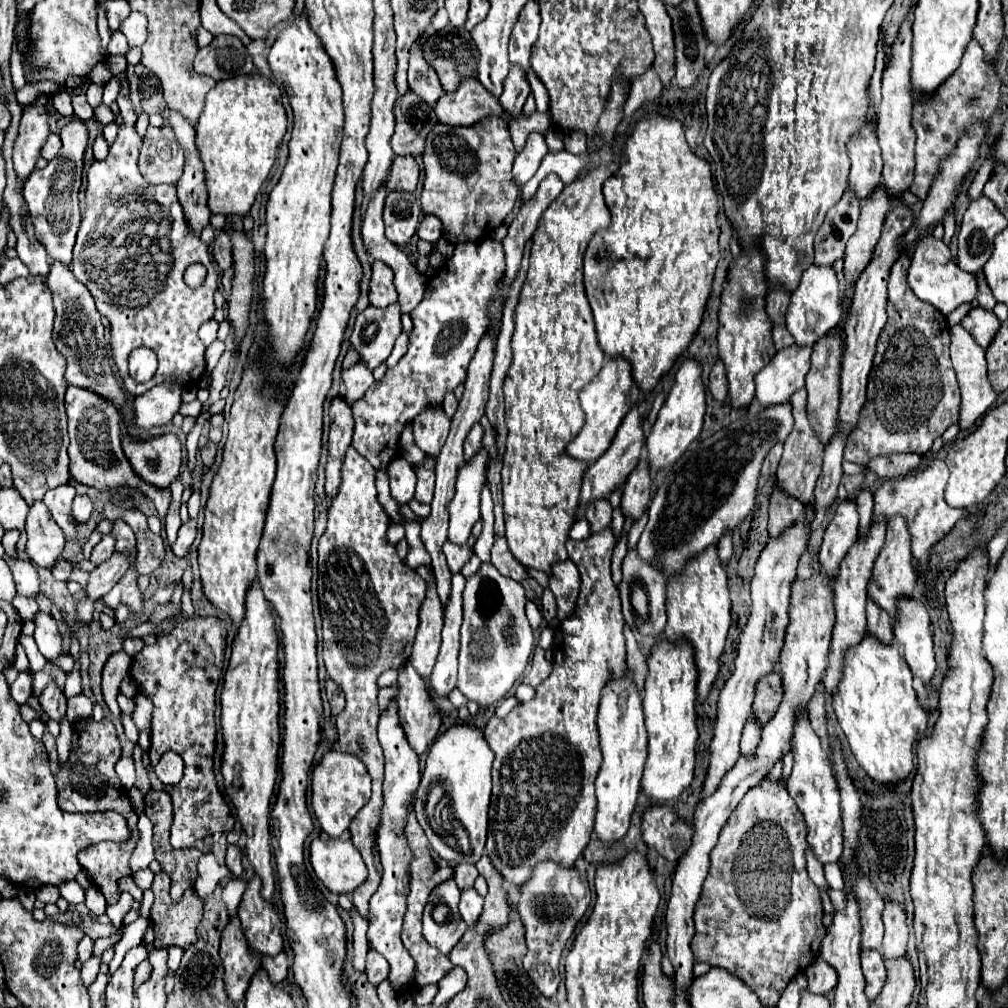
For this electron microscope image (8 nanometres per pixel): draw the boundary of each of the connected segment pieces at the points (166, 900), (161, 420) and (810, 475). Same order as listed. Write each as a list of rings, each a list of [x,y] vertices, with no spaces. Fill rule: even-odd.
[[[164,872],[154,876],[154,884],[152,884],[152,892],[154,892],[154,906],[152,906],[152,926],[156,932],[154,938],[154,946],[162,948],[162,946],[180,946],[186,948],[190,944],[196,942],[196,926],[202,920],[202,900],[194,894],[194,890],[190,888],[184,896],[182,902],[174,904],[170,900],[170,878],[166,878]]]
[[[162,382],[134,400],[134,426],[138,430],[152,430],[156,424],[168,426],[180,410],[182,386],[176,382]]]
[[[804,388],[798,390],[790,398],[790,404],[794,406],[796,426],[794,426],[794,432],[790,434],[790,438],[784,442],[784,454],[782,454],[776,476],[778,476],[778,486],[784,494],[790,494],[790,498],[798,498],[804,506],[808,506],[812,500],[812,490],[814,490],[816,478],[820,476],[820,470],[822,470],[824,450],[822,450],[822,444],[816,440],[814,430],[806,418],[806,390]]]

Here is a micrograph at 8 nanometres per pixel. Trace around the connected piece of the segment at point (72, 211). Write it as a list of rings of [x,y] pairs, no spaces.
[[[72,118],[62,130],[62,148],[54,160],[48,162],[46,168],[34,170],[30,178],[24,182],[24,200],[28,202],[30,216],[34,222],[36,238],[44,244],[48,256],[62,264],[70,264],[72,248],[76,240],[76,232],[80,226],[80,206],[78,206],[78,192],[82,184],[82,168],[84,168],[84,152],[88,146],[88,126]]]

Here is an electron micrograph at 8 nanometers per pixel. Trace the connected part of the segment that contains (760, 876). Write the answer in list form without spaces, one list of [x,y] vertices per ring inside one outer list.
[[[784,780],[760,782],[746,792],[742,802],[730,814],[718,844],[710,854],[710,872],[694,908],[696,934],[690,944],[696,962],[708,962],[710,966],[726,968],[736,974],[758,994],[764,1006],[776,1006],[786,984],[818,958],[820,942],[826,934],[820,894],[806,870],[806,822],[784,784]]]

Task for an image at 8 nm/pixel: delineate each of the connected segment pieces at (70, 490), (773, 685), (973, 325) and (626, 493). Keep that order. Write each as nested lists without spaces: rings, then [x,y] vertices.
[[[70,484],[56,486],[54,490],[48,490],[46,496],[44,496],[44,504],[48,506],[56,524],[64,530],[66,538],[76,538],[76,530],[74,530],[76,524],[74,524],[74,518],[72,518],[74,496],[76,496],[76,490]]]
[[[772,672],[756,684],[756,698],[754,698],[754,714],[758,716],[760,724],[766,724],[776,714],[780,702],[782,702],[784,690],[782,690],[782,676],[778,672]]]
[[[972,308],[968,312],[968,316],[962,320],[962,326],[972,334],[972,338],[982,346],[982,348],[988,348],[994,334],[998,332],[1000,328],[1000,322],[998,318],[994,316],[994,312],[990,310],[982,310],[982,308]]]
[[[640,460],[638,468],[630,474],[630,478],[626,480],[624,488],[622,488],[622,502],[620,502],[620,510],[624,516],[630,516],[632,520],[638,520],[648,502],[650,502],[650,472],[648,472],[648,464],[646,460]]]

